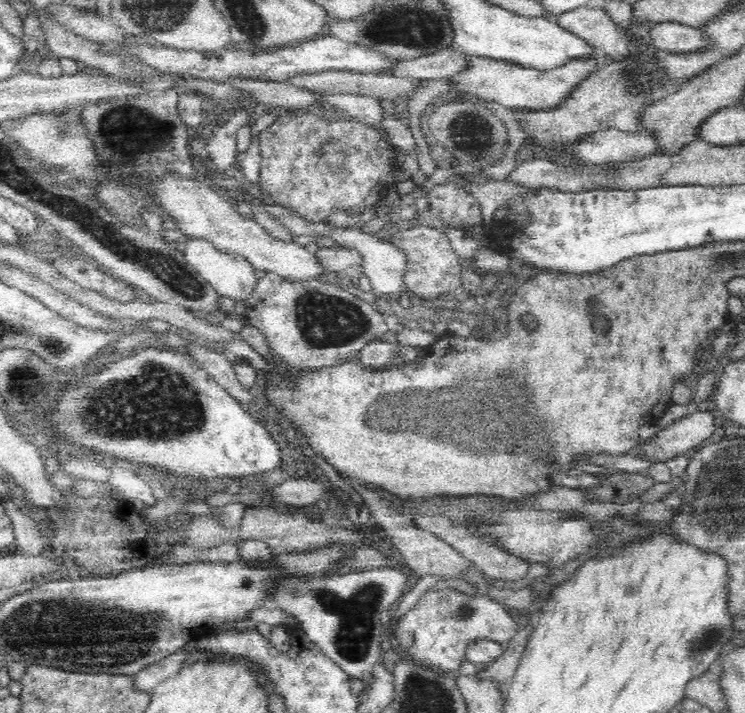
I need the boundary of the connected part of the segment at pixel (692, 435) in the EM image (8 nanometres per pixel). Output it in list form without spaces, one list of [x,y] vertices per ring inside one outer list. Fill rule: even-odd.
[[[716,410],[697,411],[693,416],[680,420],[678,423],[662,430],[662,432],[646,446],[638,446],[635,455],[648,458],[655,463],[663,463],[666,460],[679,455],[690,455],[698,446],[712,436],[711,444],[718,443],[727,430],[716,431]],[[641,450],[645,450],[643,455]]]

